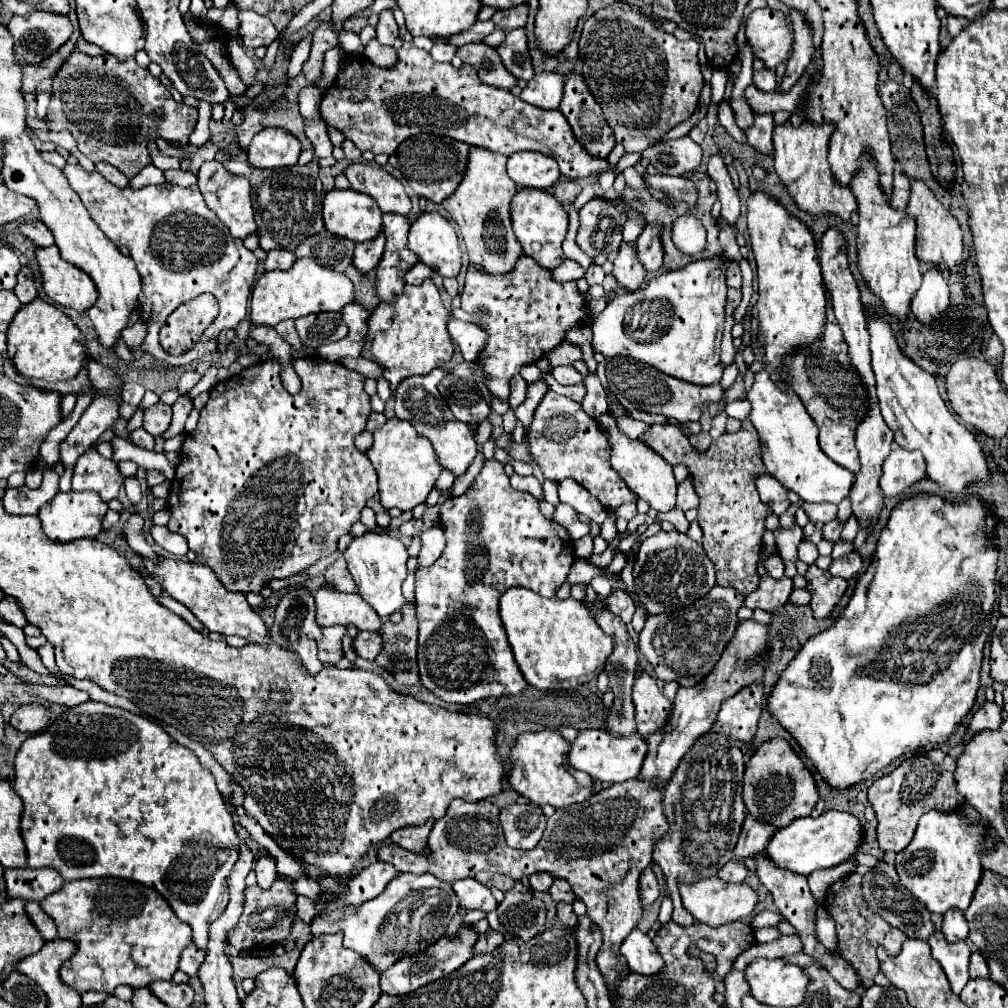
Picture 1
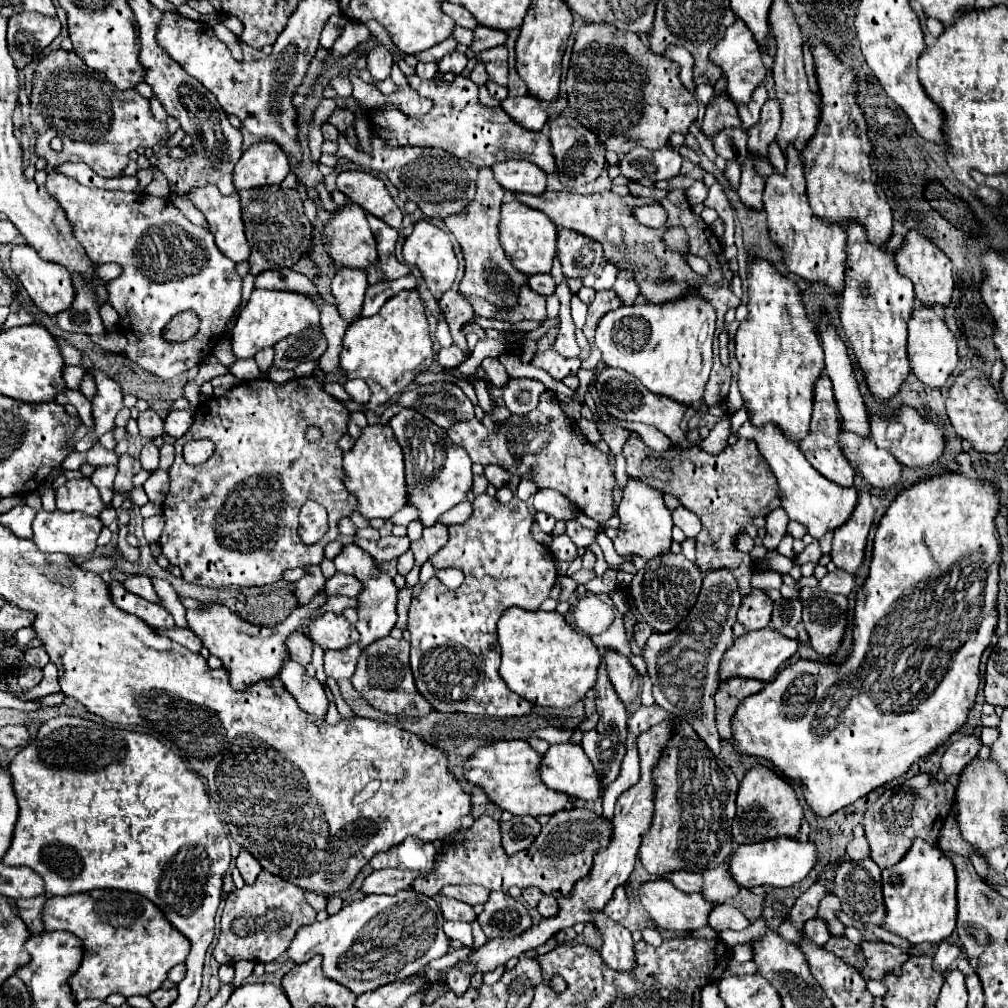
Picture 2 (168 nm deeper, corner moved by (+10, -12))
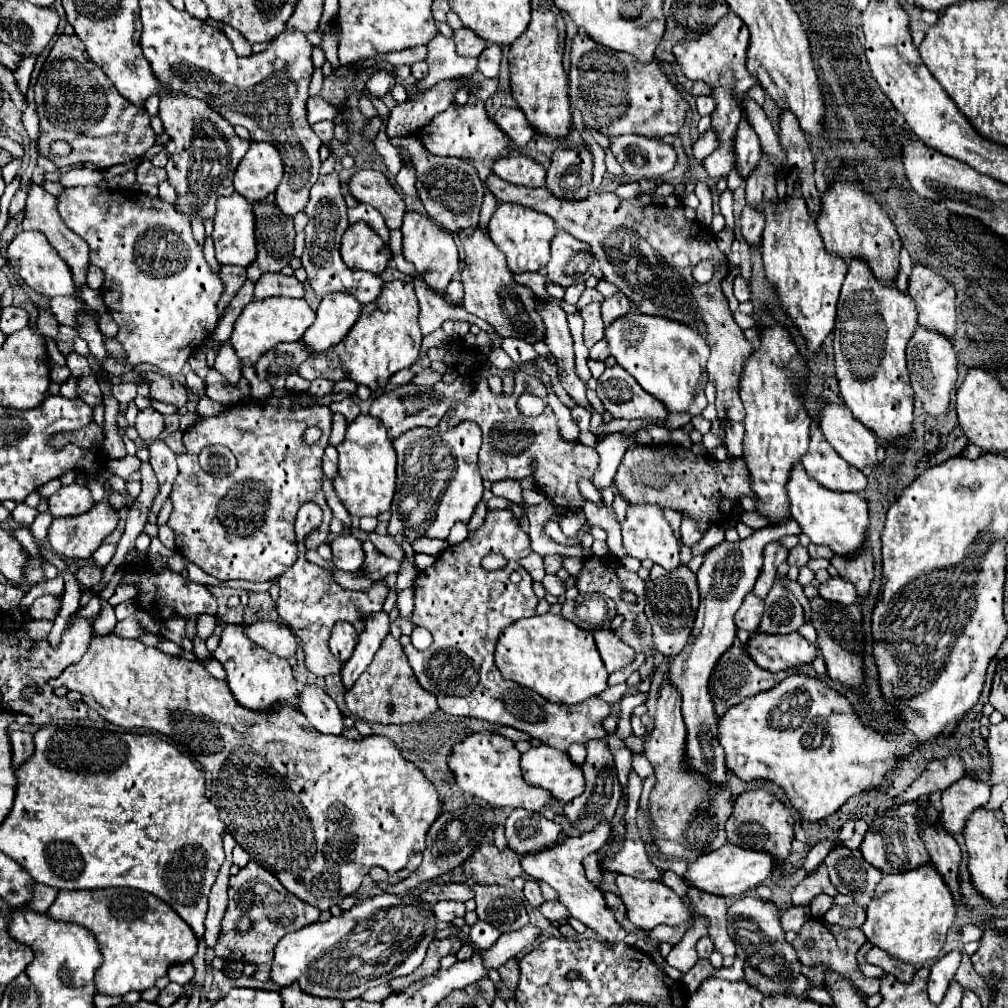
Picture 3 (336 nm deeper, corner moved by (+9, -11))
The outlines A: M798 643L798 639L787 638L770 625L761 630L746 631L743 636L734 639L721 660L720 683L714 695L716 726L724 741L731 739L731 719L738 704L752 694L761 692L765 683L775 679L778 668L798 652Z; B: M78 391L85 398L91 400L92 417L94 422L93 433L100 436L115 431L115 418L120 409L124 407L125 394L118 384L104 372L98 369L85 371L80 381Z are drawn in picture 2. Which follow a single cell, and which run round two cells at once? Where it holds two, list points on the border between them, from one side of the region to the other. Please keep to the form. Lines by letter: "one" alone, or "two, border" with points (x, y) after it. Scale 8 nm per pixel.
A: two, border (720, 682), (733, 675), (753, 677), (765, 682)
B: two, border (86, 371), (92, 374), (96, 386), (96, 391), (91, 401)

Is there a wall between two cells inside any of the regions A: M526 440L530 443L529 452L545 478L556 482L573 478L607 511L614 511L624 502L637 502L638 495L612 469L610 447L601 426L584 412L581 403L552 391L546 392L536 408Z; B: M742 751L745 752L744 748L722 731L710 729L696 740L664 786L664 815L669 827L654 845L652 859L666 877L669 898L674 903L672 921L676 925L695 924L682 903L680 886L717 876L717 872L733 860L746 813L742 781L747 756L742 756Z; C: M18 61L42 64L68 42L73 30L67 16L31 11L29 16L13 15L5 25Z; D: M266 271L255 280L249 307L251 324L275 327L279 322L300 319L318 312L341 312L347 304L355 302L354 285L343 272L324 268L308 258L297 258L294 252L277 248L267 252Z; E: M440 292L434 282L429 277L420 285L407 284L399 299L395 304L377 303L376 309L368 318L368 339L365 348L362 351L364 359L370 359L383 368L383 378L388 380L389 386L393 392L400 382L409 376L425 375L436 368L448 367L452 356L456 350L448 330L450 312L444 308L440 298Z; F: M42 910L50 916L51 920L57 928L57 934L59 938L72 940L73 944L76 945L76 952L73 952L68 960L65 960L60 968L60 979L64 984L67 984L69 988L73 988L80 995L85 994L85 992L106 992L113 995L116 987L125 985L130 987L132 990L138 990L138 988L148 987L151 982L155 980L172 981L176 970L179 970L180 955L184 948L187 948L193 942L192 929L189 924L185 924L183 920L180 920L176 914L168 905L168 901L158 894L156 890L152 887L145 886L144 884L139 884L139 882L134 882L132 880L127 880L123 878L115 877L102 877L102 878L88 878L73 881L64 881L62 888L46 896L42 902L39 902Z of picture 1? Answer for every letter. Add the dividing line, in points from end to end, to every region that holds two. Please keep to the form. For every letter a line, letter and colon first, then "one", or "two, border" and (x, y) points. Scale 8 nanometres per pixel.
A: one
B: one
C: one
D: two, border (297, 258), (286, 269), (269, 269), (266, 271)
E: one
F: one

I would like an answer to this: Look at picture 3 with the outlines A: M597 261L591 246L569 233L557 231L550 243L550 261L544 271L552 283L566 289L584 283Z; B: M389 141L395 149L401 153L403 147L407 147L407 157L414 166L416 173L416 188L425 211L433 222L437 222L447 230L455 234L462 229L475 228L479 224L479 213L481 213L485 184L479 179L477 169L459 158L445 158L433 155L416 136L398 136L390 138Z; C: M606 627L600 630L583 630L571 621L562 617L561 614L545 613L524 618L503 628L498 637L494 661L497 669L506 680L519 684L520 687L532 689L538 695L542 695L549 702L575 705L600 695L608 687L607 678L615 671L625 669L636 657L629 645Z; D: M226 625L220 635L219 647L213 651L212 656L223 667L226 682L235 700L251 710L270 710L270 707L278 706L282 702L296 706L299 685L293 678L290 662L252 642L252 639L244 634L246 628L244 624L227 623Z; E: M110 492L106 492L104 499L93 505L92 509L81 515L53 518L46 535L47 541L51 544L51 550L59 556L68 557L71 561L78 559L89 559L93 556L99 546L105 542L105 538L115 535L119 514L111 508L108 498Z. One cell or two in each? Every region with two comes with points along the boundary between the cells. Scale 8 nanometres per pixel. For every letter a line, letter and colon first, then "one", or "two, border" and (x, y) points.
A: one
B: one
C: two, border (592, 631), (591, 634), (594, 638), (599, 658), (610, 673)
D: one
E: one

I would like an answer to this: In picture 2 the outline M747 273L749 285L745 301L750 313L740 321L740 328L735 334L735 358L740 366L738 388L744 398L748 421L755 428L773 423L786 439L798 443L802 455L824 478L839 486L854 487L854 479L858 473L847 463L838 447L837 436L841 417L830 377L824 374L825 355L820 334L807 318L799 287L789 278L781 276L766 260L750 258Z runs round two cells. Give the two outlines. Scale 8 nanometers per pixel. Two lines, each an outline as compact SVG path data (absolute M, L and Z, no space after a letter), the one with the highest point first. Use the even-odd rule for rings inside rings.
M749 259L749 285L746 303L749 310L748 317L744 318L735 334L735 358L738 359L738 388L744 398L744 405L748 421L755 428L765 427L773 423L782 431L786 439L800 443L808 436L814 404L814 390L817 380L825 373L825 355L821 346L820 334L807 318L803 306L799 287L781 276L779 272L762 259Z
M825 374L821 375L815 385L814 394L815 398L809 434L798 443L798 447L800 447L800 451L802 451L802 455L806 457L806 460L824 478L839 486L854 487L854 479L858 473L854 467L851 467L850 463L847 463L846 458L842 455L842 451L838 447L837 436L841 427L841 417L829 376Z

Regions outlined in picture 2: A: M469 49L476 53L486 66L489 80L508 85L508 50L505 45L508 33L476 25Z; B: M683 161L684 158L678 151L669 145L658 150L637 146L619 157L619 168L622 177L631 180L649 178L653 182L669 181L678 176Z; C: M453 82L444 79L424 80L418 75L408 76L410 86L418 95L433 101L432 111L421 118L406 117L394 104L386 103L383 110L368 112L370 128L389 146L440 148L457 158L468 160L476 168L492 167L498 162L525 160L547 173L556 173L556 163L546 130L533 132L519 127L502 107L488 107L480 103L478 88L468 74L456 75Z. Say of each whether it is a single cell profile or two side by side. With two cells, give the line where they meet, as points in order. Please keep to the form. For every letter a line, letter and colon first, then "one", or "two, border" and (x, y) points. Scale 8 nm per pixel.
A: two, border (504, 45), (489, 47), (476, 54)
B: one
C: one

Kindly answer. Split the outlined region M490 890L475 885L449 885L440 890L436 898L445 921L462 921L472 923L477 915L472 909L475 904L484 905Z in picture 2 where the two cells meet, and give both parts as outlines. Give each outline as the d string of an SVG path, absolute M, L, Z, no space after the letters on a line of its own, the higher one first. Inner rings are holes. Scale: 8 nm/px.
M449 885L442 888L442 890L437 893L436 898L450 897L464 902L469 906L474 906L475 904L484 905L490 892L491 891L487 890L487 888L477 887L475 885Z
M450 897L438 898L442 917L445 921L462 921L472 923L477 919L472 906Z

